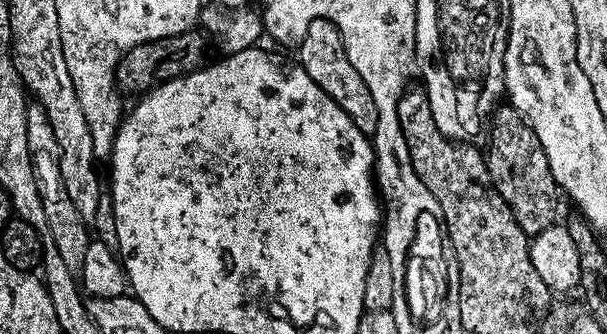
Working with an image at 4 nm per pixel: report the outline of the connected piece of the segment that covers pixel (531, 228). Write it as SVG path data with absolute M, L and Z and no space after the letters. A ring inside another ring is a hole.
M509 102L494 109L488 124L490 149L485 149L484 152L488 174L500 198L508 202L516 222L520 222L520 230L524 230L527 237L537 238L542 231L554 226L559 219L560 189L556 178L552 178L548 154L544 154L544 146L540 146L540 138L536 138L529 122Z

